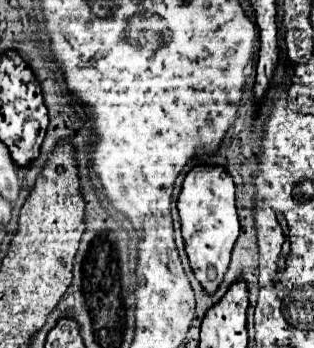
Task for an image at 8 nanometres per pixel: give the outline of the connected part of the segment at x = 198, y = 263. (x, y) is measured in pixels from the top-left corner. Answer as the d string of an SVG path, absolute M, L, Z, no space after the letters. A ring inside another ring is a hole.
M195 167L183 181L183 189L177 199L177 209L181 217L181 233L189 265L205 293L213 295L219 289L223 275L227 273L231 249L239 237L235 183L231 175L223 167Z

